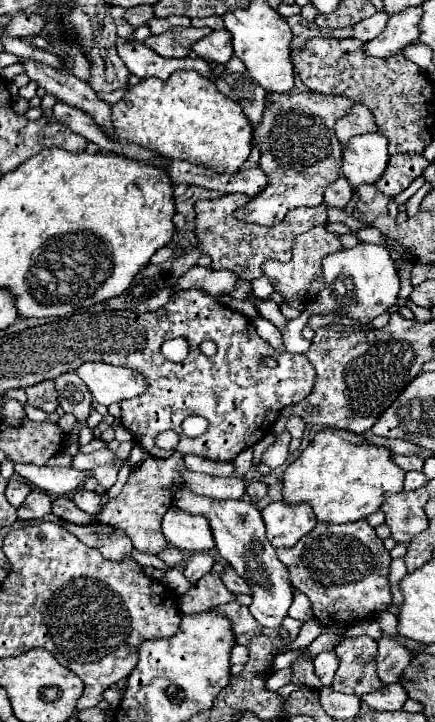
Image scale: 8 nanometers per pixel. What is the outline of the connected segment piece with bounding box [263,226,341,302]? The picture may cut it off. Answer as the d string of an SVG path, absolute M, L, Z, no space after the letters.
M315 226L299 236L295 236L293 240L293 258L285 264L271 260L263 264L263 274L271 280L275 292L279 292L283 298L291 300L291 298L309 298L315 300L315 296L325 288L325 280L323 280L323 272L321 272L321 260L323 256L341 250L341 242L337 234L331 234L325 226Z

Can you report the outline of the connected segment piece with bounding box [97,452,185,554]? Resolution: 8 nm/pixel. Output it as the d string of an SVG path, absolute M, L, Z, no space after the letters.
M179 452L171 454L169 458L149 456L143 464L133 468L133 472L131 472L127 484L123 486L123 490L103 506L97 520L101 524L125 530L137 550L147 552L147 554L159 552L159 548L167 546L167 540L161 532L161 518L171 508L169 488L183 482L183 480L179 480L181 470L185 470L185 466L183 466L183 456Z

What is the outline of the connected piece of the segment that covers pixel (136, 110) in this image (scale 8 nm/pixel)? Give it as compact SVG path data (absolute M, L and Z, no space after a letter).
M175 72L171 74L171 78L167 82L163 80L155 80L155 78L147 78L141 80L137 86L127 88L125 92L127 96L123 96L117 104L111 106L111 120L113 120L113 128L119 140L127 140L127 142L135 142L139 146L151 148L155 152L161 152L167 158L177 158L177 160L187 160L205 168L211 168L215 172L237 172L243 162L247 160L247 156L251 154L251 140L253 140L253 126L247 120L245 112L241 110L241 106L227 98L225 94L221 94L215 84L197 74L197 72Z

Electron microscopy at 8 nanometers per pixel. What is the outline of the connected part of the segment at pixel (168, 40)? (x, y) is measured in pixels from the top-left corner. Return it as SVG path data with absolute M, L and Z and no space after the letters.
M171 28L159 36L149 36L145 38L145 46L155 50L163 58L185 58L191 52L191 46L207 36L211 30L209 28Z

